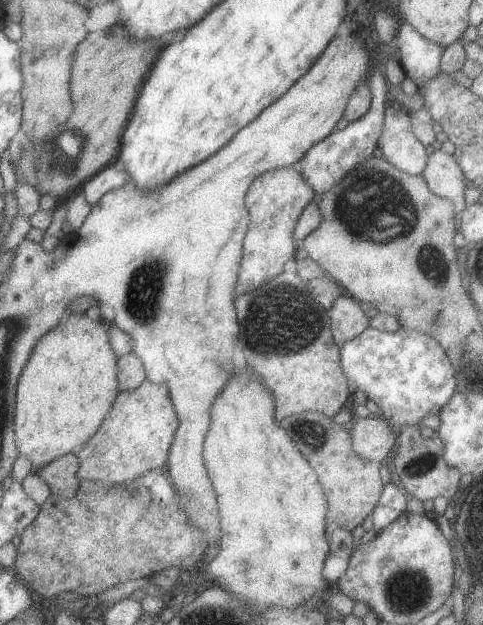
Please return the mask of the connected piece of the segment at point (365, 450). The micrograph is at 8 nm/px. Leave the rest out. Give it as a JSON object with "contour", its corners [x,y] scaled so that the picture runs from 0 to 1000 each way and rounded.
{"contour":[[[795,667],[737,669],[725,688],[733,722],[754,734],[797,741],[799,728],[824,706],[818,683]]]}

